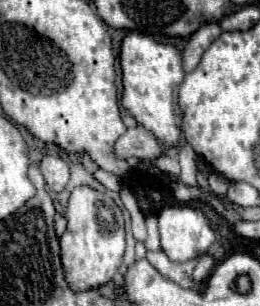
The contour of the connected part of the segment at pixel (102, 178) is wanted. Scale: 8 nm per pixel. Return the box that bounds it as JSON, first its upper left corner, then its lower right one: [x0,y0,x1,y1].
[95,170,121,192]

